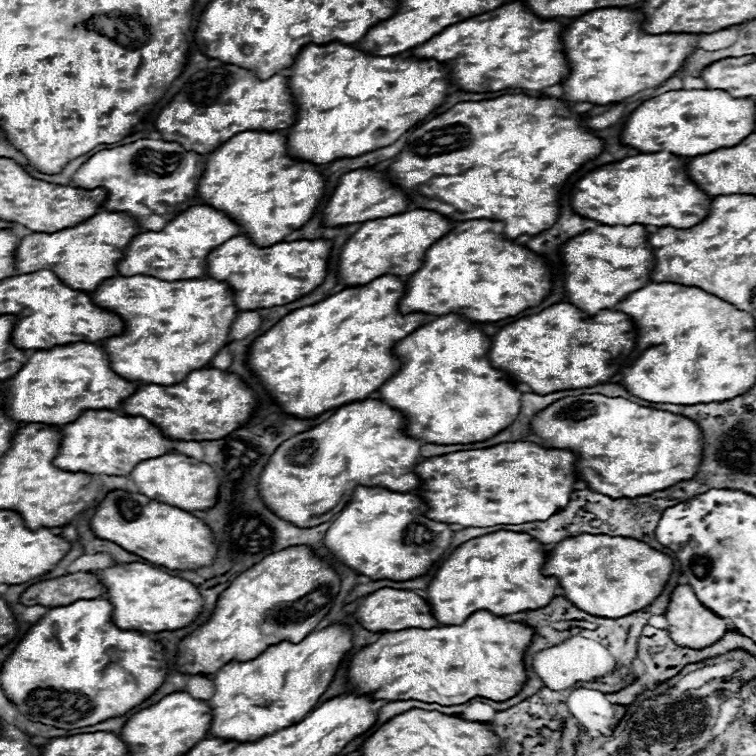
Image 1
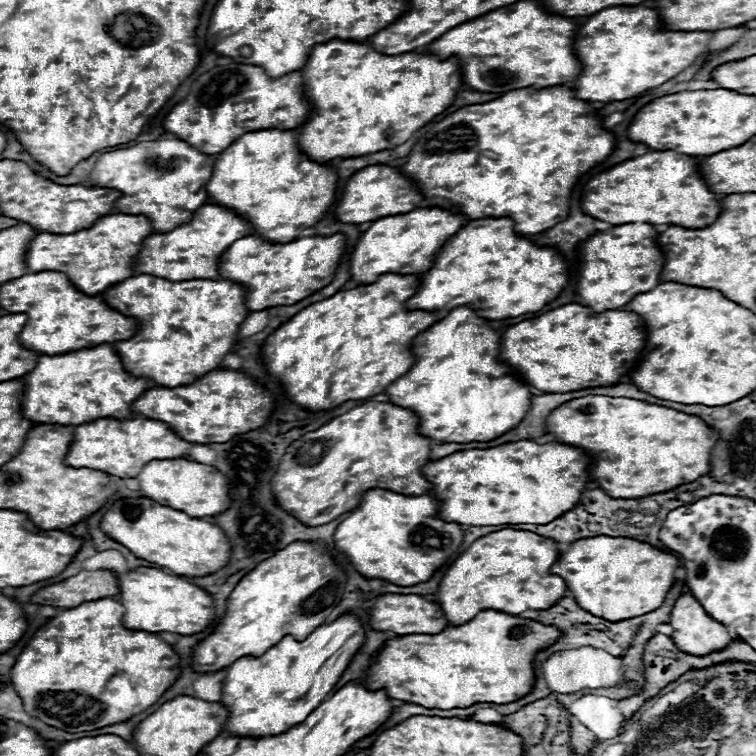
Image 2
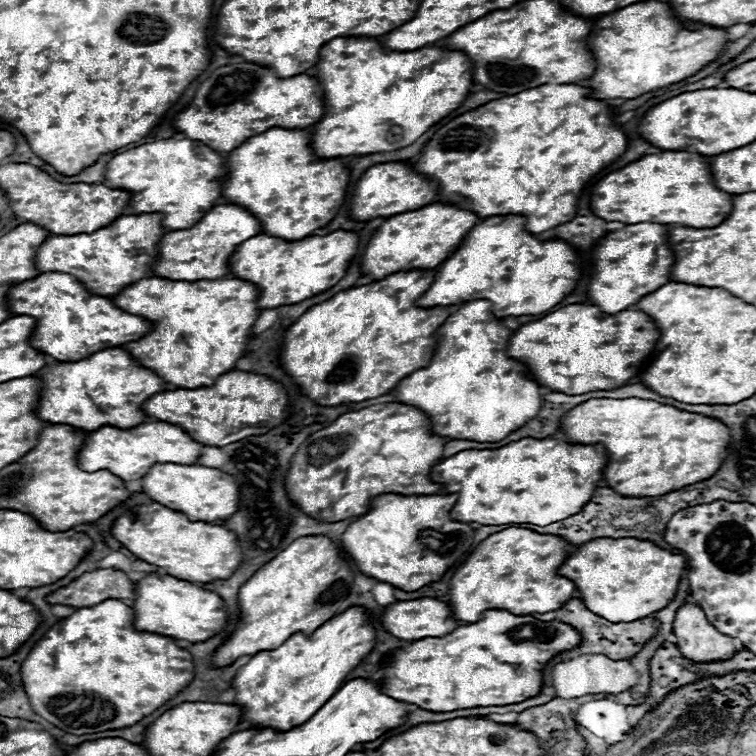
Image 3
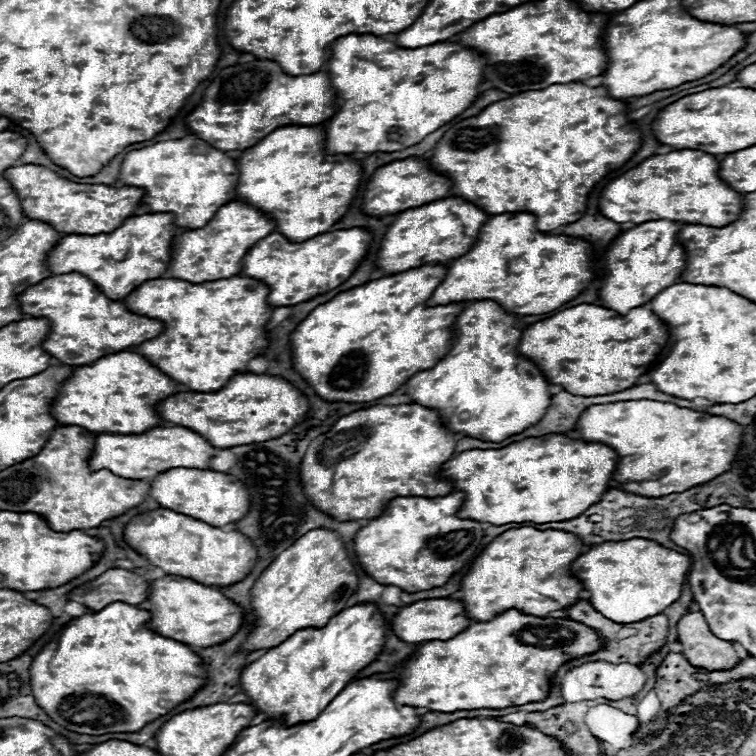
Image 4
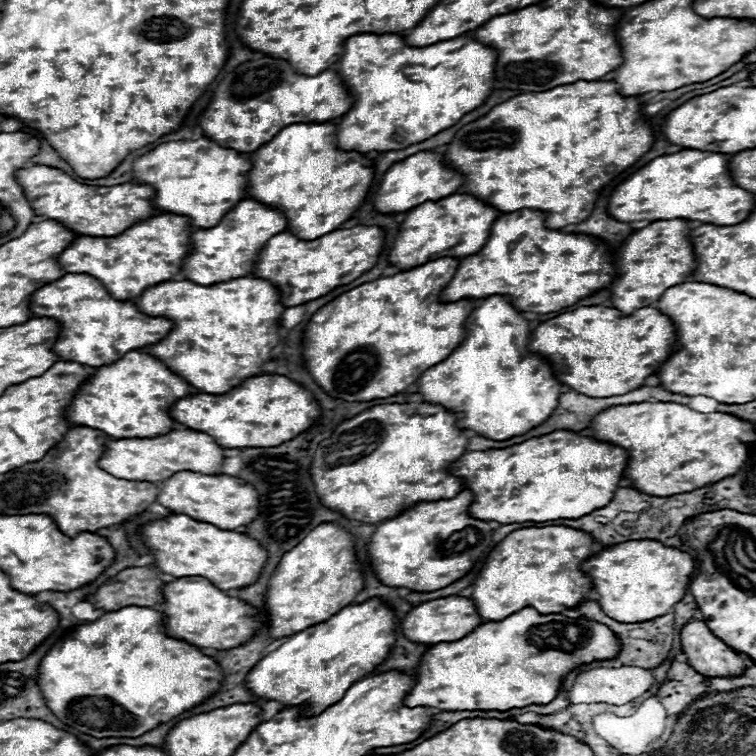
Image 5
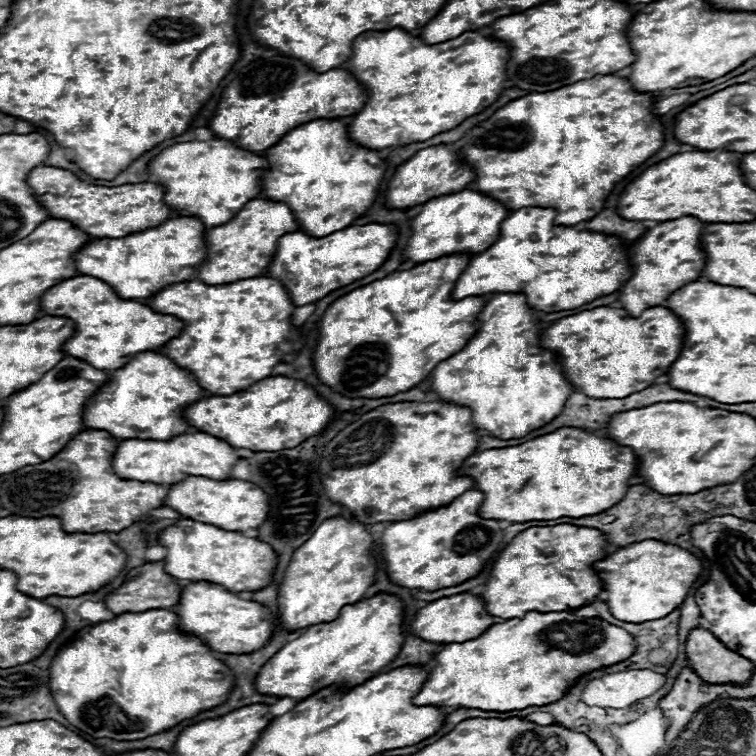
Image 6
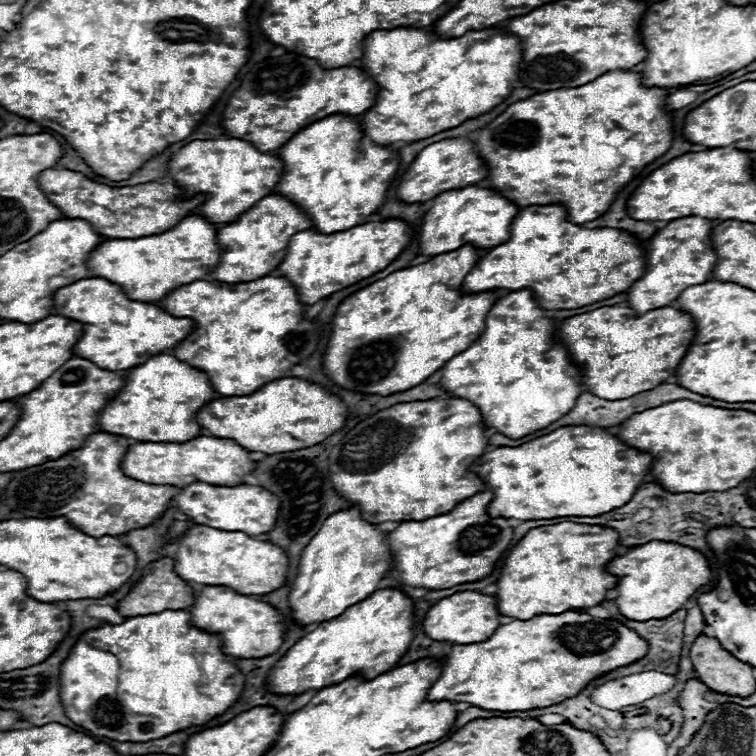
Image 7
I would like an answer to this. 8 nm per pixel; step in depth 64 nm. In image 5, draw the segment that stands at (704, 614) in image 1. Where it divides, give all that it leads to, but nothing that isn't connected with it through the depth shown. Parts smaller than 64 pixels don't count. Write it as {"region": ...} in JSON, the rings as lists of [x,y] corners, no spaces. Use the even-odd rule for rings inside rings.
{"region":[[[692,620],[680,634],[688,664],[706,678],[732,678],[744,674],[752,660],[734,652],[720,638],[716,638],[708,626],[700,620]]]}

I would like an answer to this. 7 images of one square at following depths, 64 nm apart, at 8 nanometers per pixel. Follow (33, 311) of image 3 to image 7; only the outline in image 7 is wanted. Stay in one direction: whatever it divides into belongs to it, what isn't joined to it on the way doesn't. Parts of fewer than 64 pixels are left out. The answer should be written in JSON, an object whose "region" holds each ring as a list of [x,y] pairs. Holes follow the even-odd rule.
{"region":[[[86,278],[60,288],[54,296],[52,314],[66,318],[82,318],[84,336],[74,346],[78,358],[92,360],[106,370],[128,370],[146,362],[146,358],[172,350],[190,336],[194,322],[190,318],[176,318],[156,304],[132,300],[126,292],[106,278]]]}

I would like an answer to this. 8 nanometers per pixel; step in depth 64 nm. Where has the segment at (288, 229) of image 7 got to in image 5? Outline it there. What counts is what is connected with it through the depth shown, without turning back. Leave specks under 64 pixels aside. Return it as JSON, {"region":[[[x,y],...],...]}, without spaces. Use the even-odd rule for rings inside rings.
{"region":[[[244,200],[238,206],[234,206],[220,224],[204,230],[196,230],[192,234],[194,242],[194,254],[186,258],[182,270],[184,276],[196,284],[208,286],[218,282],[228,282],[234,278],[250,276],[254,270],[254,264],[258,262],[260,250],[266,246],[266,242],[286,230],[286,216],[282,210],[274,210],[270,206],[262,206],[260,202]]]}

